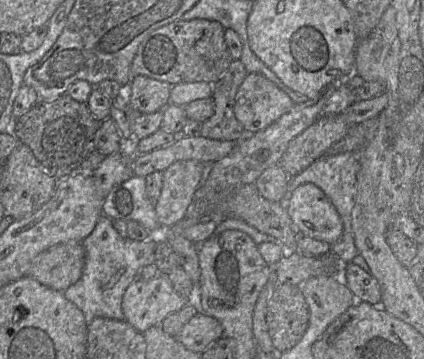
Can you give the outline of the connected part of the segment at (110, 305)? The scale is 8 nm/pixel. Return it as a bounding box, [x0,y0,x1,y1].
[63,216,161,324]

